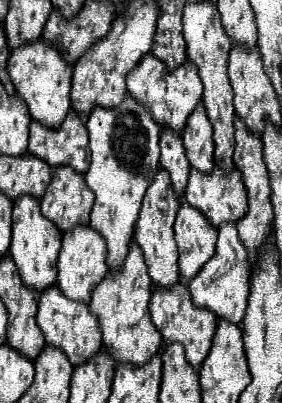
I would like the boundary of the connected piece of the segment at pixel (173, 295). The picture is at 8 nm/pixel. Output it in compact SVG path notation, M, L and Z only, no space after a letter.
M178 281L176 287L154 287L152 299L150 299L150 313L152 313L152 321L158 327L158 331L162 333L162 339L166 343L182 343L186 349L186 359L188 363L198 369L200 363L204 361L204 357L210 351L212 345L212 337L216 331L216 321L218 317L212 315L212 311L204 309L204 307L196 307L192 301L192 295L188 291L188 285L184 281Z

